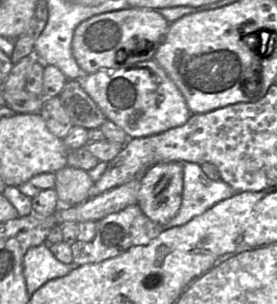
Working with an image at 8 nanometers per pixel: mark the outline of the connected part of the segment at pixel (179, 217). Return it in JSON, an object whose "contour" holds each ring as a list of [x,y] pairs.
{"contour":[[[183,163],[183,194],[181,207],[174,218],[164,229],[186,224],[194,217],[199,216],[218,202],[239,193],[223,180],[210,179],[200,164]]]}

